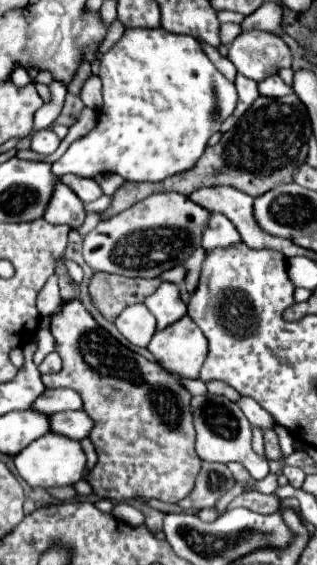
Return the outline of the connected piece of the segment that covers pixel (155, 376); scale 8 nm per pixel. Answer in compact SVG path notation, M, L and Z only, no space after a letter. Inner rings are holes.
M69 300L61 306L51 320L51 334L55 336L55 350L63 360L63 368L57 374L43 374L41 380L47 388L73 388L79 392L83 412L93 420L89 438L99 460L89 472L87 482L93 486L95 494L117 502L131 498L157 498L165 504L175 504L185 498L195 486L203 460L195 454L195 430L189 410L191 394L181 386L179 378L165 372L157 362L149 362L141 354L121 346L107 330L97 326L79 300Z

